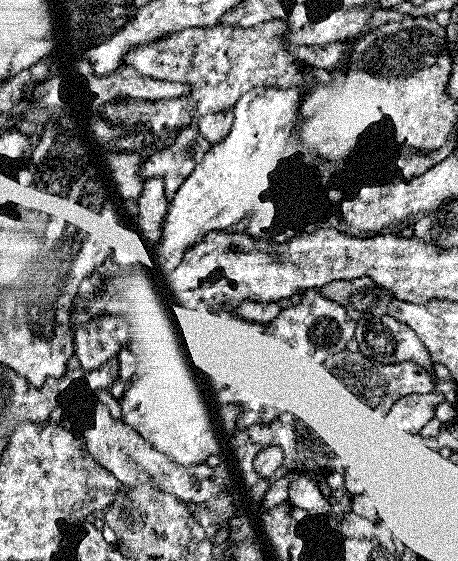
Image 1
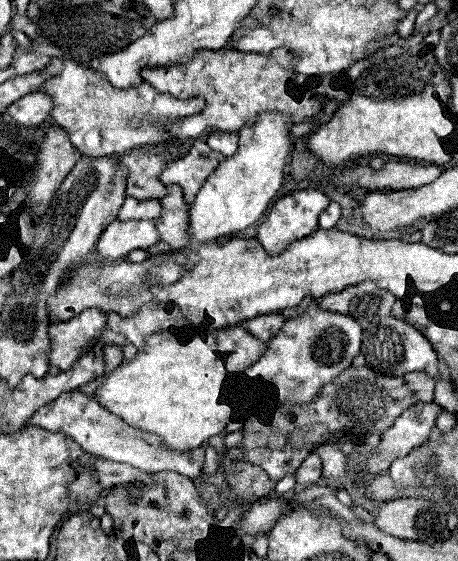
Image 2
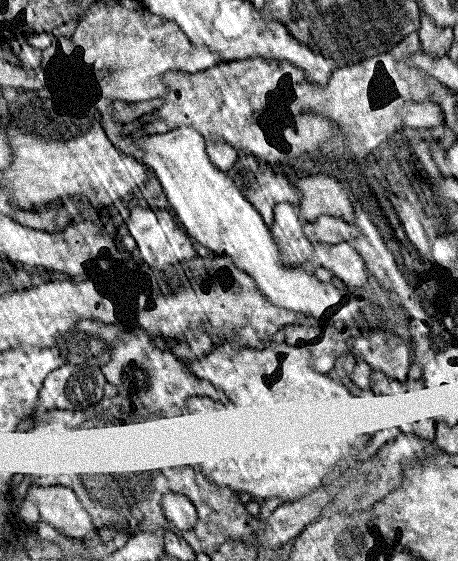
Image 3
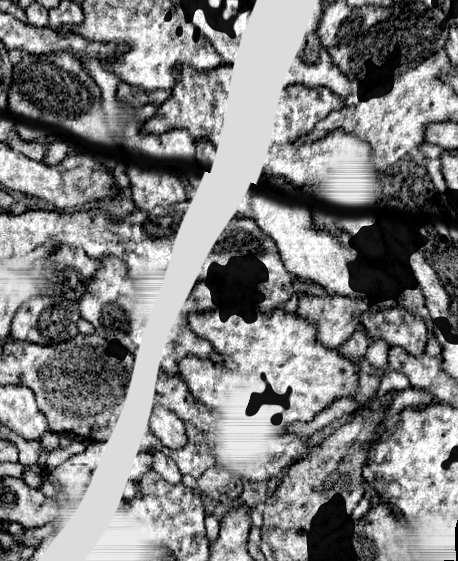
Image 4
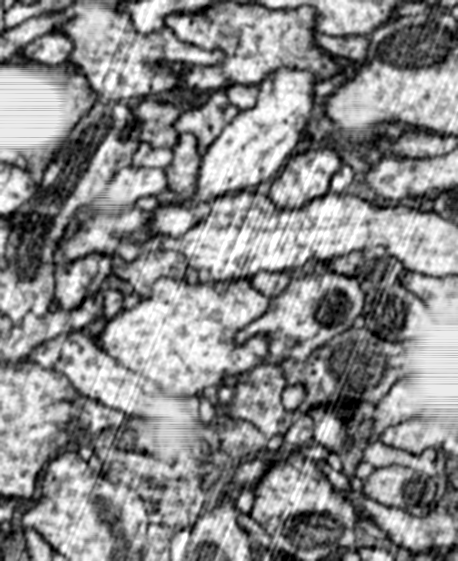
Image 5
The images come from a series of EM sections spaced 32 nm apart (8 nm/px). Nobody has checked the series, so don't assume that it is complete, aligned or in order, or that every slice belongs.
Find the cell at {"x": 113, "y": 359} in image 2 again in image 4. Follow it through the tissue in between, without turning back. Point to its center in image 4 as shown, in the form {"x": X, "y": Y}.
{"x": 376, "y": 355}

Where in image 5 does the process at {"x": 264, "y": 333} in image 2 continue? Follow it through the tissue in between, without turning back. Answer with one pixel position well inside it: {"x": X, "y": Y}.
{"x": 273, "y": 285}

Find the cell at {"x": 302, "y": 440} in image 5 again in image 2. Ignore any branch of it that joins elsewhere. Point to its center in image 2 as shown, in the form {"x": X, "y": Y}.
{"x": 309, "y": 473}

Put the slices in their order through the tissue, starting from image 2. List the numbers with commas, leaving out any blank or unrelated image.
2, 5, 1, 3, 4

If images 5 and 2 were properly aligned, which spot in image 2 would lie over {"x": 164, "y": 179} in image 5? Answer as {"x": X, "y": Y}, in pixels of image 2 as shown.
{"x": 152, "y": 231}

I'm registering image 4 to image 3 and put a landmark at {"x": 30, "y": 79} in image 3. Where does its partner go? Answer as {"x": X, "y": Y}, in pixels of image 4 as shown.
{"x": 34, "y": 38}

